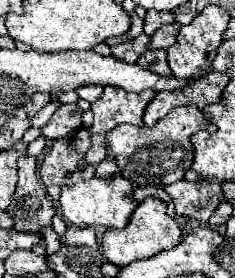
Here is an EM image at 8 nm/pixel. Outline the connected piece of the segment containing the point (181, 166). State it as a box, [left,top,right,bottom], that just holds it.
[107,107,217,187]

